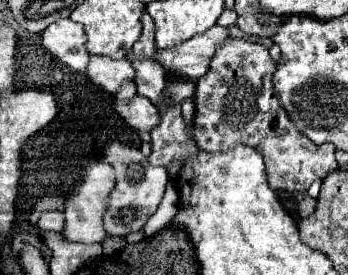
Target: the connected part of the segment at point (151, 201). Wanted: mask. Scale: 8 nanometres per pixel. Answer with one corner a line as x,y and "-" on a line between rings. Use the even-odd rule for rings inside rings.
122,141
106,143
106,147
102,149
102,159
108,161
108,165
112,163
112,169
116,173
116,187
108,195
108,205
104,213
104,231
114,237
124,237
128,233
140,231
146,219
156,211
164,195
164,189
170,181
168,171
164,167
152,167
138,147

